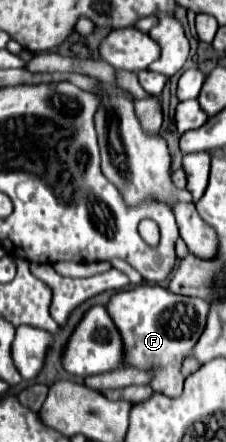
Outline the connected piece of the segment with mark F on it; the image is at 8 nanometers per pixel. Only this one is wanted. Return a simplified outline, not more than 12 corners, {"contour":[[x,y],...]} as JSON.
{"contour":[[158,284],[114,292],[106,310],[126,364],[156,368],[178,396],[208,302]]}

